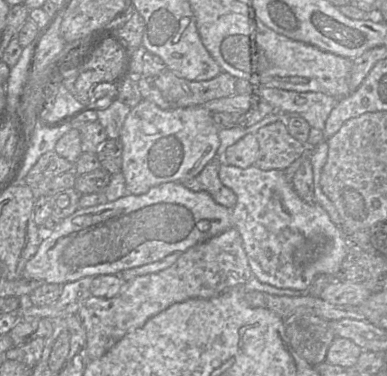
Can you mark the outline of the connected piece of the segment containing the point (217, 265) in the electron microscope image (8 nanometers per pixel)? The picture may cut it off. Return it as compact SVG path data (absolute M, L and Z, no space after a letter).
M235 228L197 244L184 251L169 268L157 273L137 276L126 281L118 295L112 298L90 296L79 307L76 315L86 331L86 354L89 360L100 358L125 335L143 326L150 318L175 303L194 298L212 298L234 287L242 287L254 277L240 233Z

